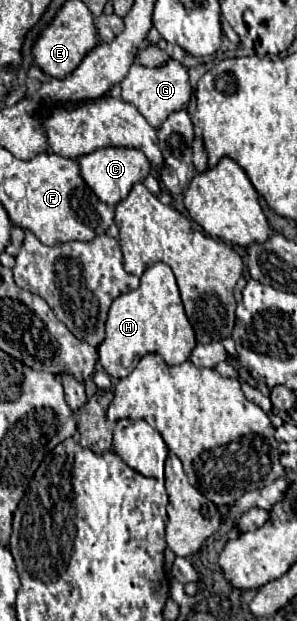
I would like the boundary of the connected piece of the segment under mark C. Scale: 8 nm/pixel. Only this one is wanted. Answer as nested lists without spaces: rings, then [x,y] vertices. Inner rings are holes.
[[[101,148],[87,156],[81,156],[79,166],[81,166],[81,176],[85,178],[87,186],[107,206],[119,204],[129,194],[133,184],[143,182],[145,176],[151,172],[151,166],[149,166],[149,160],[145,158],[145,154],[135,148]]]

